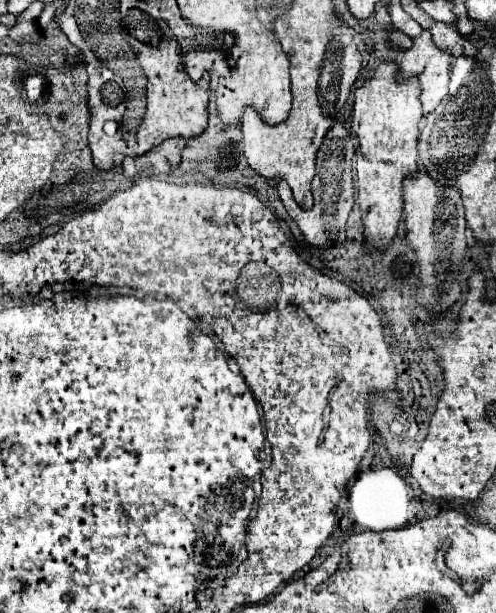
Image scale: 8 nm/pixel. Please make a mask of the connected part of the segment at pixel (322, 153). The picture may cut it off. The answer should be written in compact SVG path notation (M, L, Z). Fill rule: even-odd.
M336 121L334 127L328 131L328 137L324 139L320 151L318 151L318 161L316 161L316 177L314 177L314 207L312 211L304 211L296 207L296 201L292 199L292 191L286 183L278 185L278 197L282 205L286 207L288 215L296 225L300 227L304 239L312 247L330 247L336 243L346 241L346 221L354 205L354 185L352 185L352 157L354 157L354 147L352 147L352 135L344 127L344 121Z

